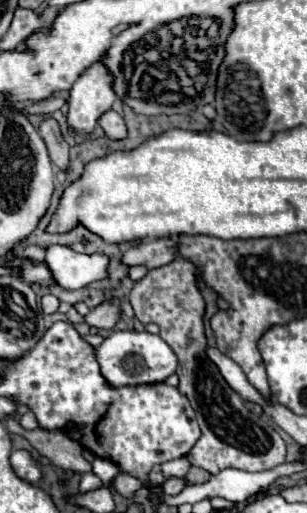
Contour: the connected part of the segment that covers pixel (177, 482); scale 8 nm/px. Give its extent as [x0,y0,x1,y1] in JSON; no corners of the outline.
[162,478,186,496]

